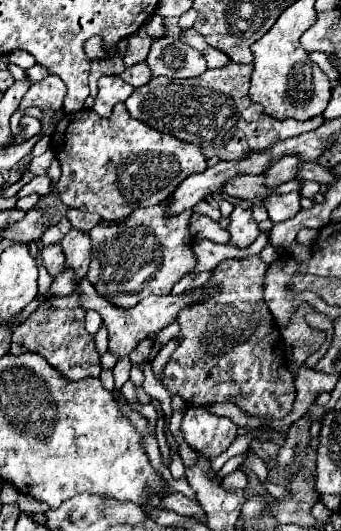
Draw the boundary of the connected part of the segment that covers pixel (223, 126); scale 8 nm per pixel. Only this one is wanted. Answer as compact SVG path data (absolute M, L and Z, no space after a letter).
M231 61L227 67L207 69L203 75L193 79L153 77L147 85L131 93L131 97L127 99L127 111L137 121L147 123L147 127L151 129L199 145L207 159L219 157L223 161L239 161L255 145L273 145L279 139L313 131L325 123L323 115L311 121L281 121L265 115L263 109L249 99L251 71L253 65L237 65Z

